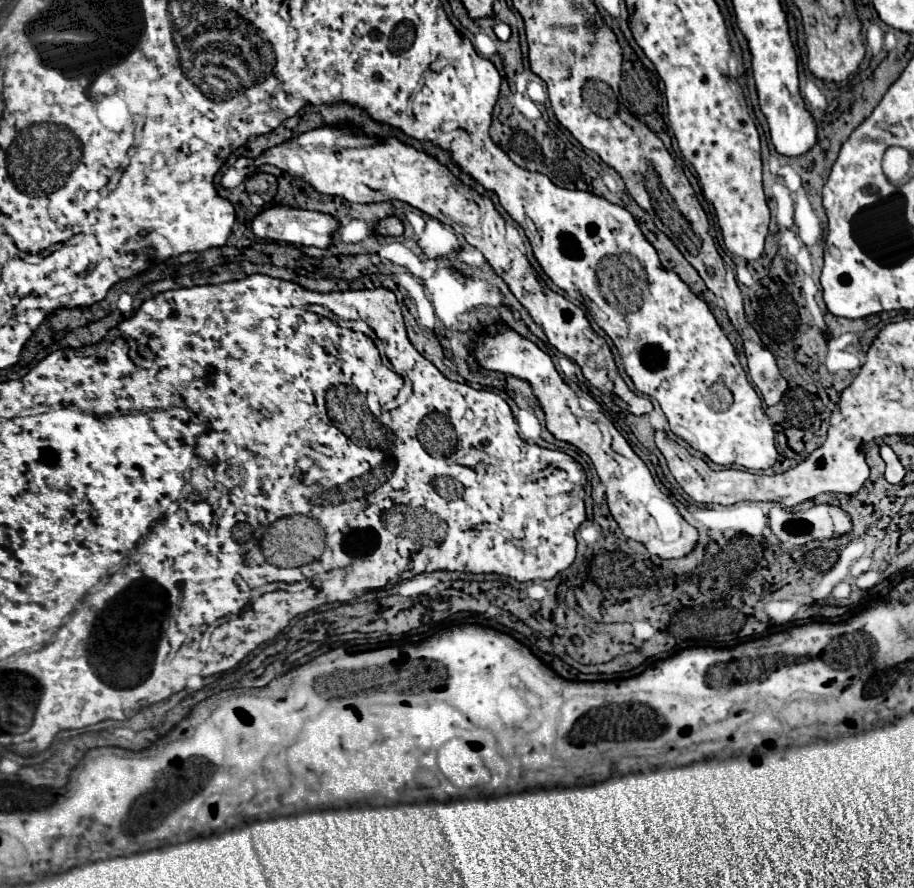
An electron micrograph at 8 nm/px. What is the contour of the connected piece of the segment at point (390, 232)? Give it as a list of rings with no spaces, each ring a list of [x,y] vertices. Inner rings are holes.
[[[387,218],[387,220],[383,220],[381,224],[379,224],[379,228],[377,228],[377,232],[379,234],[387,234],[387,236],[401,236],[403,234],[403,224],[397,220],[397,218]]]

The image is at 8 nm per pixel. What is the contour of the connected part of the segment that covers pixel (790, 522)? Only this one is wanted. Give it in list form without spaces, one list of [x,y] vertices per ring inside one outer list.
[[[817,504],[809,510],[775,506],[769,512],[769,522],[773,534],[789,546],[803,546],[821,538],[837,538],[851,530],[849,514],[831,504]]]

